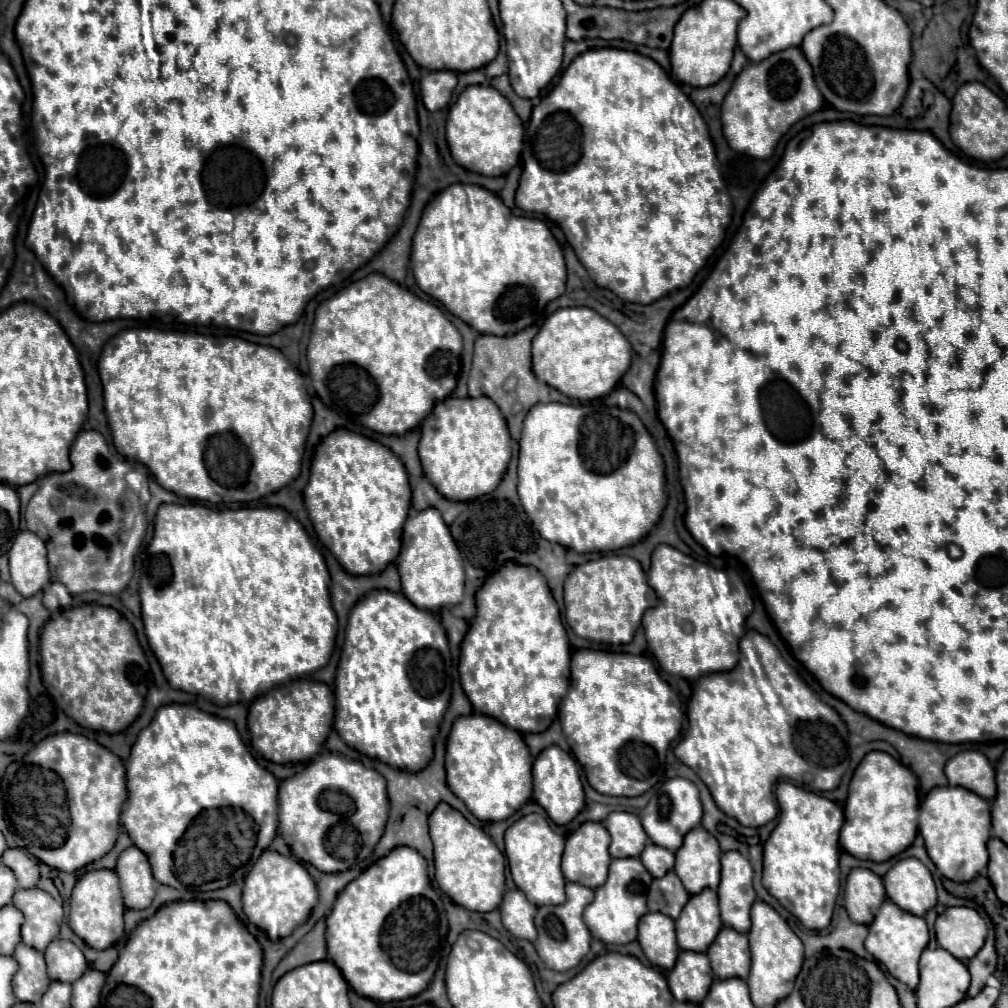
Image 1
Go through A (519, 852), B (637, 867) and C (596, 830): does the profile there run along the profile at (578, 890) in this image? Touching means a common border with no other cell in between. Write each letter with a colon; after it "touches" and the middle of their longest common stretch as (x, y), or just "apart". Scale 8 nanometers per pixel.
A: touches (557, 904)
B: touches (583, 918)
C: touches (582, 884)

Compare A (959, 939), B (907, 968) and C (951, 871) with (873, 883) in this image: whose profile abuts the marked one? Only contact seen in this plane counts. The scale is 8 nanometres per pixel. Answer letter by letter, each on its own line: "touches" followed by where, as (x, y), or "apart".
A: apart
B: touches (877, 912)
C: apart

